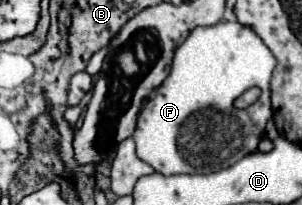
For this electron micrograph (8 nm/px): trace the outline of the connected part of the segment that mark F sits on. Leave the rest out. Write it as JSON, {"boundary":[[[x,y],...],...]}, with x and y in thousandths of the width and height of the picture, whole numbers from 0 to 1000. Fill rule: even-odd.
{"boundary":[[[725,107],[685,137],[646,137],[626,185],[579,244],[566,351],[520,429],[513,468],[474,517],[440,683],[454,702],[454,771],[507,810],[513,839],[566,849],[699,849],[772,810],[805,761],[851,732],[884,585],[904,566],[891,488],[891,390],[911,332],[911,273],[871,215],[871,195],[785,107]],[[825,429],[864,429],[864,468],[811,537],[772,517],[772,498]]]}

